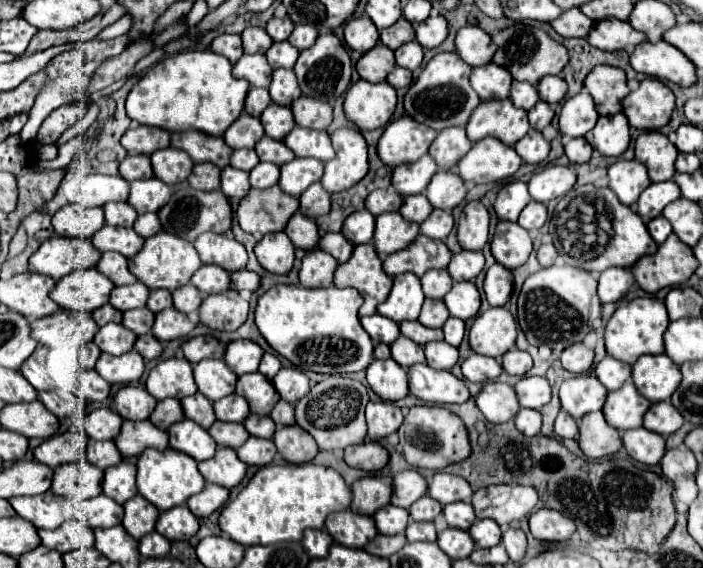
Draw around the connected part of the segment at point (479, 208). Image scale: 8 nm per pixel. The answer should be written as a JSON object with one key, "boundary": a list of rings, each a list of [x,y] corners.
{"boundary":[[[480,200],[464,206],[458,220],[458,242],[464,250],[482,250],[488,242],[488,210]]]}

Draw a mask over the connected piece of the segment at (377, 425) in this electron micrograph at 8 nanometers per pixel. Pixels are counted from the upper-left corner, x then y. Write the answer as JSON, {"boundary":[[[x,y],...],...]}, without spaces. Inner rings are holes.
{"boundary":[[[368,402],[366,422],[370,440],[380,440],[400,428],[402,412],[394,402]]]}

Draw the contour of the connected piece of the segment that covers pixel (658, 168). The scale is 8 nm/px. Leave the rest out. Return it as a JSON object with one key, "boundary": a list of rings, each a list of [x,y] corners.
{"boundary":[[[644,132],[636,140],[636,160],[648,168],[652,182],[666,182],[676,174],[676,156],[678,150],[662,132]]]}

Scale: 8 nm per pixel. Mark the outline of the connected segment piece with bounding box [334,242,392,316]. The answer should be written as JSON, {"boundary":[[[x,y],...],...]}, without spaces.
{"boundary":[[[368,242],[356,246],[350,260],[336,268],[334,286],[356,288],[364,296],[360,316],[368,316],[374,314],[378,304],[388,298],[392,288],[392,276],[384,272],[382,260],[378,258],[374,244]]]}

